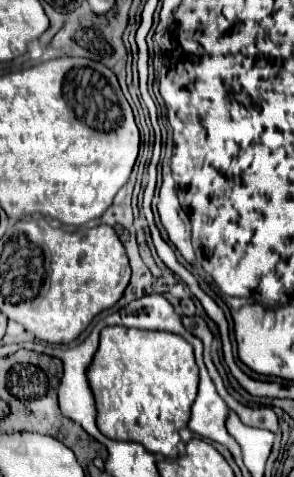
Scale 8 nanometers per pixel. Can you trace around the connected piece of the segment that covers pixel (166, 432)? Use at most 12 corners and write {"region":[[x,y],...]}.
{"region":[[108,326],[88,370],[98,428],[178,458],[192,344]]}

